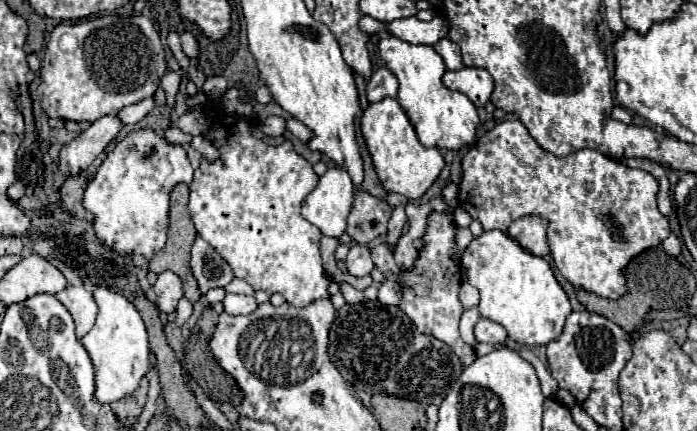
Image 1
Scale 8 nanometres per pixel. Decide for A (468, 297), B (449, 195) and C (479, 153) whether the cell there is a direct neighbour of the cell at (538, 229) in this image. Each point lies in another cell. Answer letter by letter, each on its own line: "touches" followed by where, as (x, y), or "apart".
A: apart
B: apart
C: touches (542, 217)

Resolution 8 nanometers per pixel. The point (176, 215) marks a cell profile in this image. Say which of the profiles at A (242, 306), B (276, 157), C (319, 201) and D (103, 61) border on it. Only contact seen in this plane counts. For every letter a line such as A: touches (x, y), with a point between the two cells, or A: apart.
A: apart
B: touches (188, 211)
C: apart
D: apart

